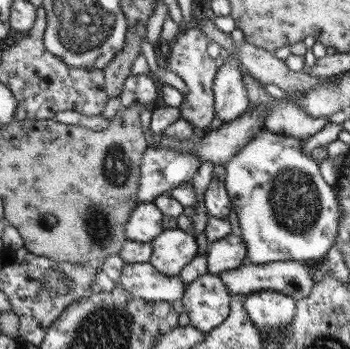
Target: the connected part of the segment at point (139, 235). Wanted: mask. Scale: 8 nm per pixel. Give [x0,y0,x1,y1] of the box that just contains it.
[125,202,164,243]

